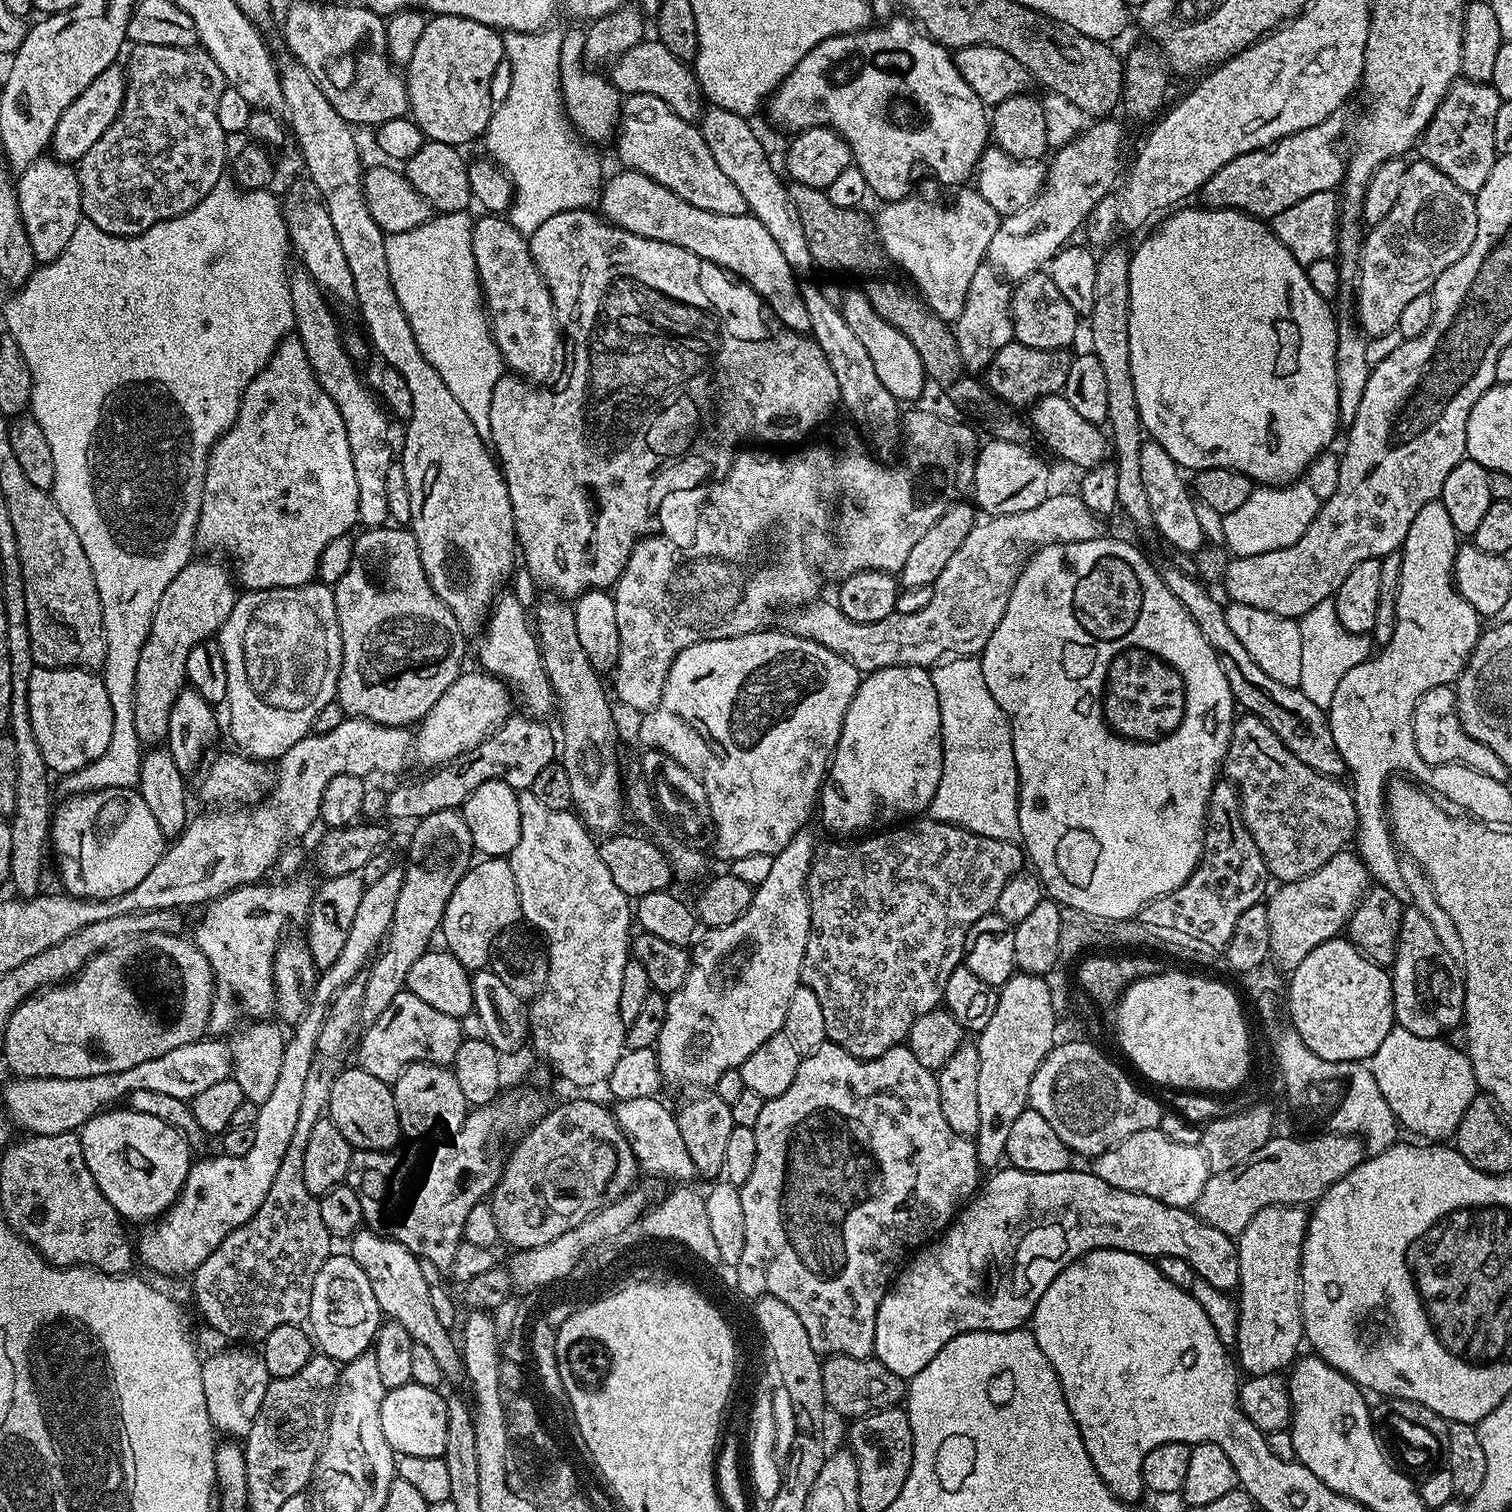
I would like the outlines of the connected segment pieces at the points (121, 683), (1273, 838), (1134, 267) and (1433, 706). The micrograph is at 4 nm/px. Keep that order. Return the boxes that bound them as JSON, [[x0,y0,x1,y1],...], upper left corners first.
[[4,178,296,793],[1222,714,1358,884],[1130,206,1340,486],[1412,684,1510,781]]

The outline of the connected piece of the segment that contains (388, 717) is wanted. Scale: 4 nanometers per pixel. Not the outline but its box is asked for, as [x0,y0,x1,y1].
[334,526,466,728]

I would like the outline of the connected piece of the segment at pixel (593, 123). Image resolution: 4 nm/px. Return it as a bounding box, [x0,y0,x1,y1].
[561,27,622,145]

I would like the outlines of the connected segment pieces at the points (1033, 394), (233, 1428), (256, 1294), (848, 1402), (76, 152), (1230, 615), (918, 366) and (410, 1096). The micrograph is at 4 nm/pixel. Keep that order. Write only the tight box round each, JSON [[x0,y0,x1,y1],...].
[[986,343,1072,406],[201,1346,272,1438],[192,978,364,1342],[821,1355,907,1420],[50,66,128,162],[1224,603,1302,688],[838,287,929,402],[392,1064,470,1140]]

